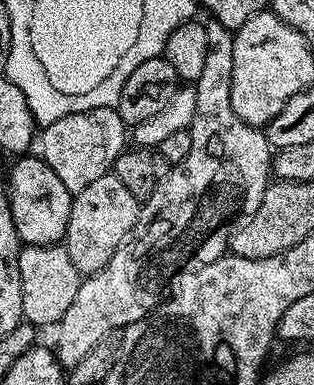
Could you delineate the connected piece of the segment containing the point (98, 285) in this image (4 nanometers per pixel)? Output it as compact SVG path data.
M211 20L205 25L205 37L209 52L205 55L201 76L193 82L197 92L197 112L193 116L190 129L193 148L189 148L189 156L185 156L185 160L172 165L169 178L156 181L155 191L140 205L135 227L117 248L117 252L113 252L113 260L109 260L104 270L86 275L80 281L73 304L69 304L65 316L61 316L57 327L59 335L53 343L55 355L65 368L75 366L89 355L89 352L100 349L102 342L99 341L109 337L114 330L115 333L122 331L123 327L151 313L164 301L169 287L184 271L193 271L205 264L213 264L213 260L228 253L231 237L237 232L237 228L241 228L250 220L253 212L257 212L261 196L265 196L273 174L273 147L260 127L245 124L245 120L241 120L241 116L233 112L234 33L220 22Z

